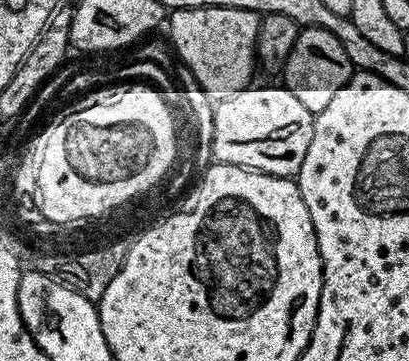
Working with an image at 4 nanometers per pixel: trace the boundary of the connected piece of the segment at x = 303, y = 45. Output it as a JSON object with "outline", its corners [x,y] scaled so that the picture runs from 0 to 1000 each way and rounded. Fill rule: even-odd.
{"outline":[[[746,75],[729,89],[721,130],[711,130],[711,152],[692,194],[692,235],[714,252],[731,285],[741,285],[741,296],[751,296],[751,307],[773,319],[809,285],[809,274],[819,274],[819,252],[846,235],[866,199],[848,141],[839,141],[839,119],[829,119],[809,86]]]}

